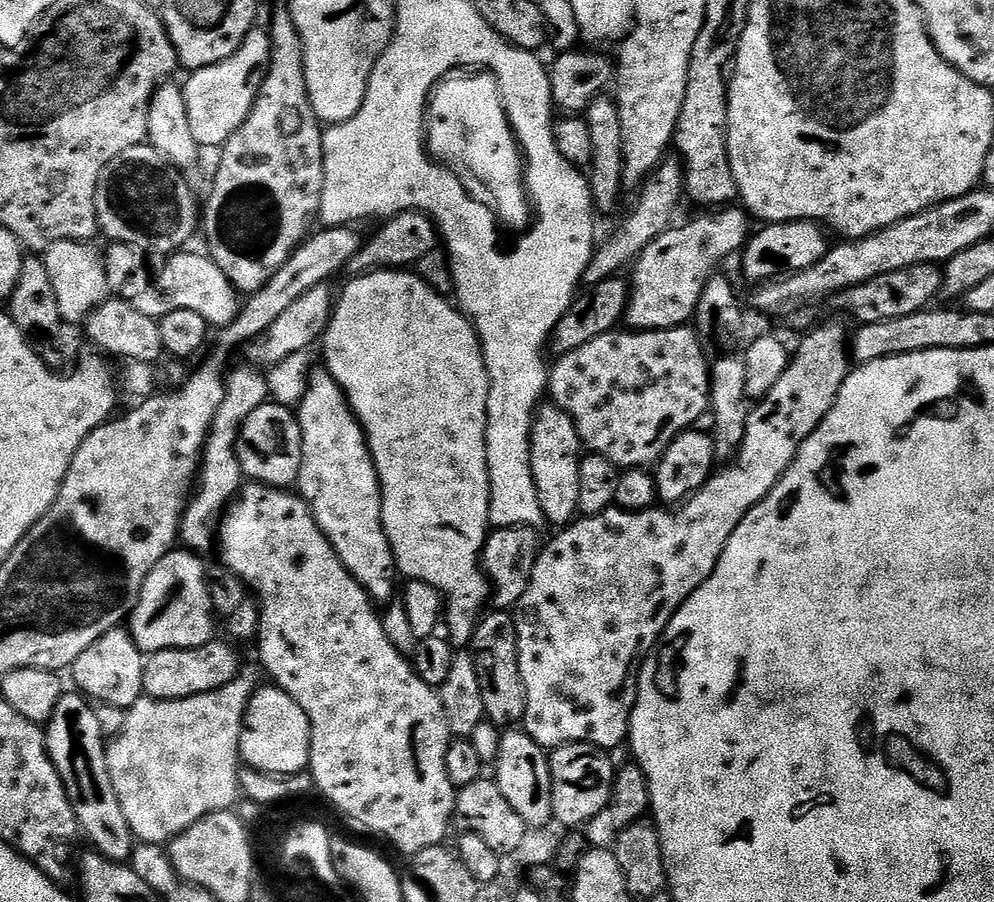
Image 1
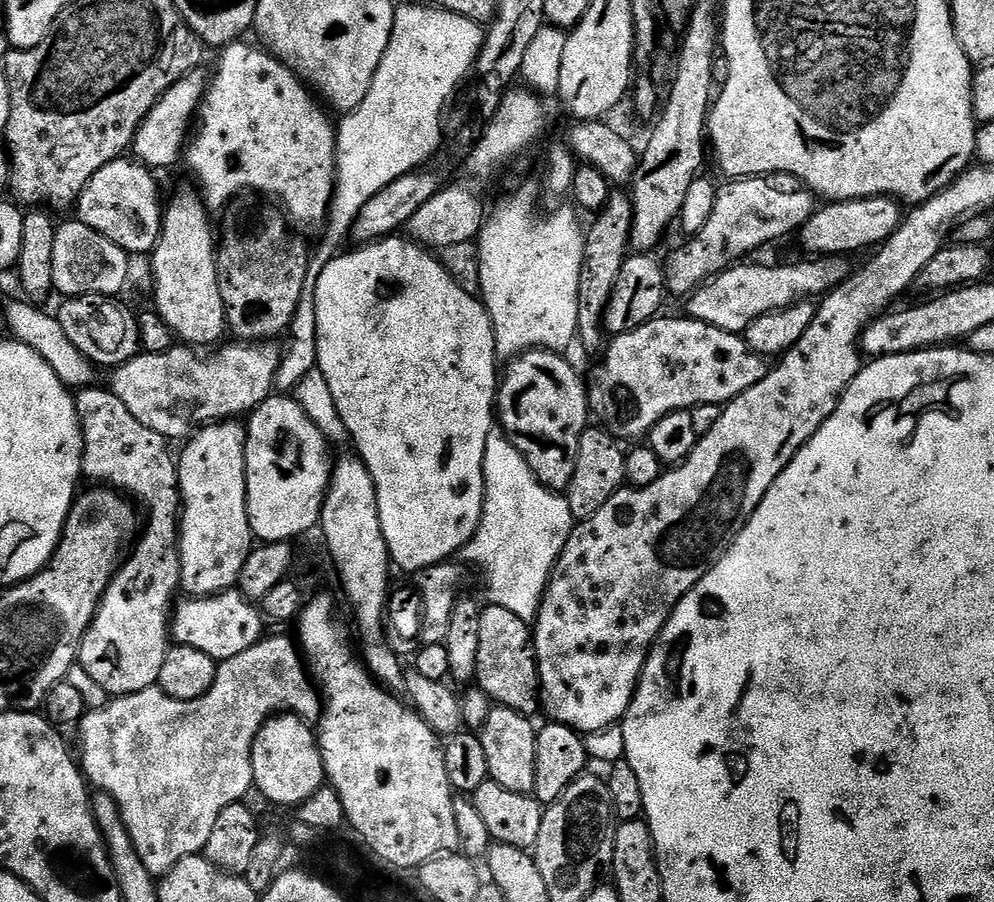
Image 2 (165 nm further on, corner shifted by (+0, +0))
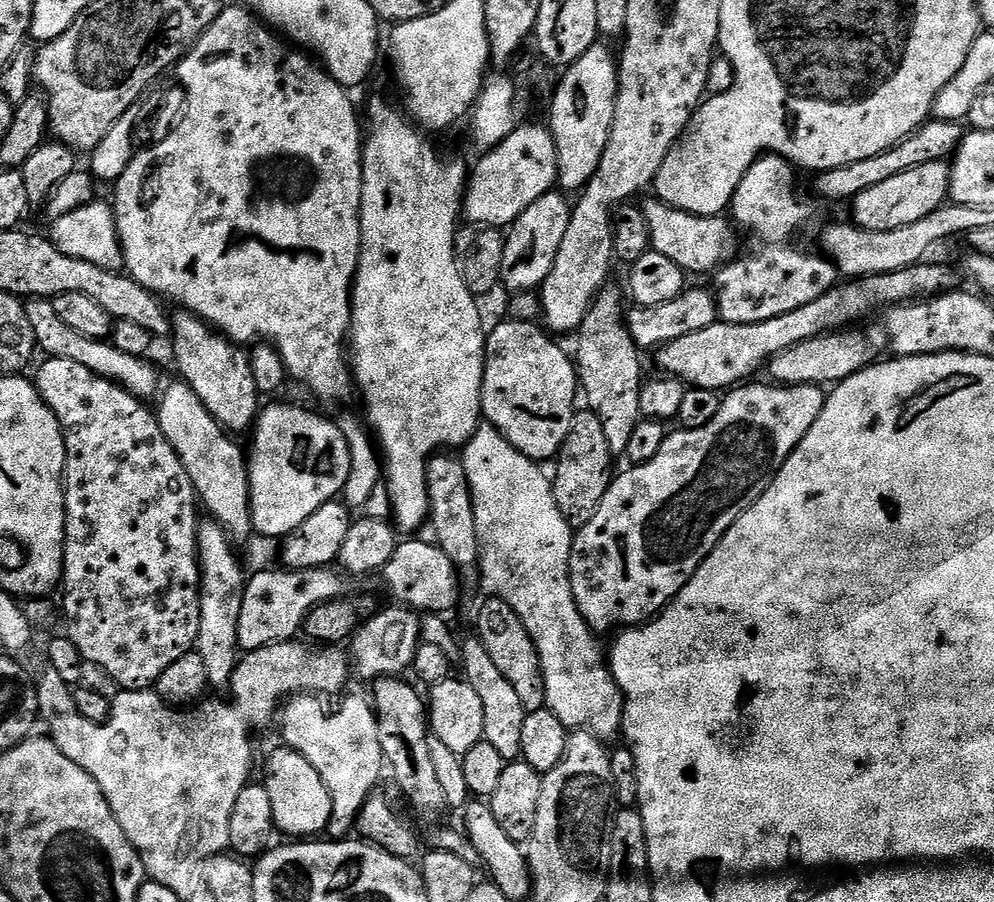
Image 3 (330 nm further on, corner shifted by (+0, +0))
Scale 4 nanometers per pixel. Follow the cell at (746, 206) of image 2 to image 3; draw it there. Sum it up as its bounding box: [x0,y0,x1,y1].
[816,119,966,202]

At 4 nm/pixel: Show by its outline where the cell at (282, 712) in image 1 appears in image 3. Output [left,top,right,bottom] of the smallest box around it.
[262,750,334,838]

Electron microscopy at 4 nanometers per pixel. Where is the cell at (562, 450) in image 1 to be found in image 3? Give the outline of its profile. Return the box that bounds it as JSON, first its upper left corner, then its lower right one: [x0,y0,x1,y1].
[480,318,578,462]

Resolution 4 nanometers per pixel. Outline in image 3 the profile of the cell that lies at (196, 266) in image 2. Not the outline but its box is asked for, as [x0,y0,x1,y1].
[170,310,258,433]

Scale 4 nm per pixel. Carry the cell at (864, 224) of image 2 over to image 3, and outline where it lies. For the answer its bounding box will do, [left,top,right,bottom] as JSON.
[851,162,950,230]

